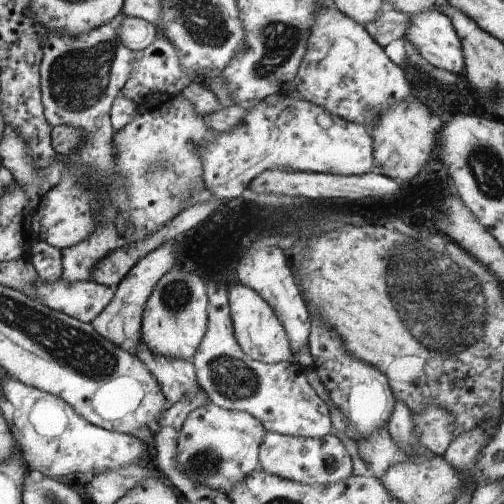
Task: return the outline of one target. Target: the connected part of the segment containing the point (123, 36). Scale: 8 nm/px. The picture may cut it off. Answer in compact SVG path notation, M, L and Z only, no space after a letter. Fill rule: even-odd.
M137 17L123 19L120 24L120 41L134 52L148 48L160 35L158 28Z

